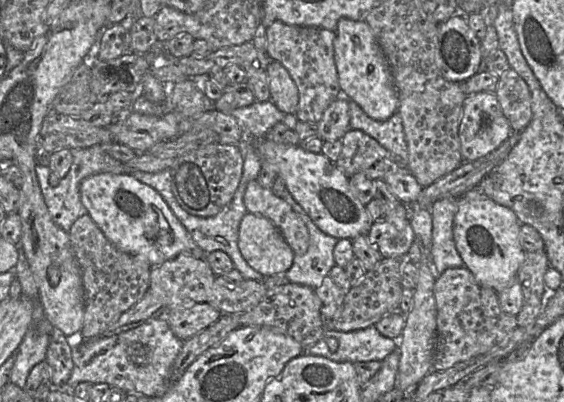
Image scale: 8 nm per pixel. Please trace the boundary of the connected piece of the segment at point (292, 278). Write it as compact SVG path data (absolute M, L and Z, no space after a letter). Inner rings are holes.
M288 190L284 191L282 199L301 218L309 233L307 251L302 255L294 255L292 266L285 273L286 278L290 283L316 289L322 284L323 279L329 276L332 267L335 265L333 249L339 239L323 233Z

